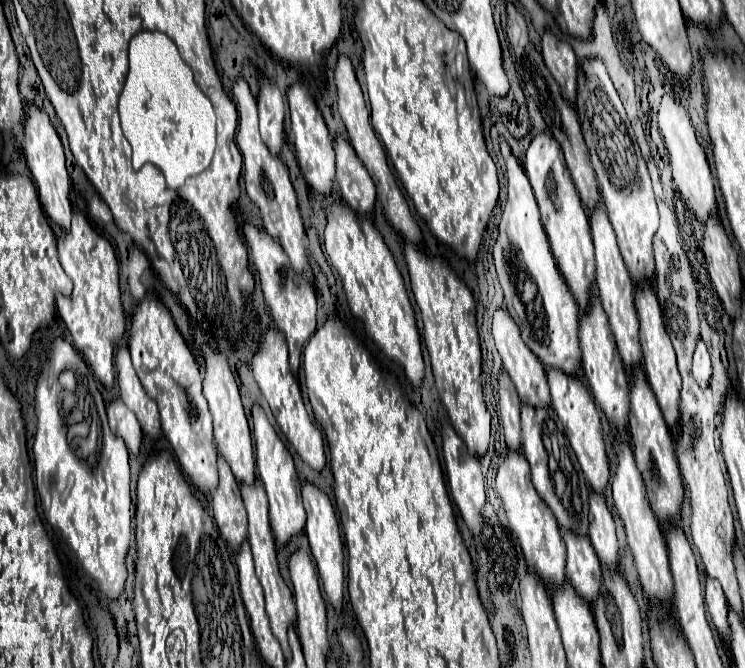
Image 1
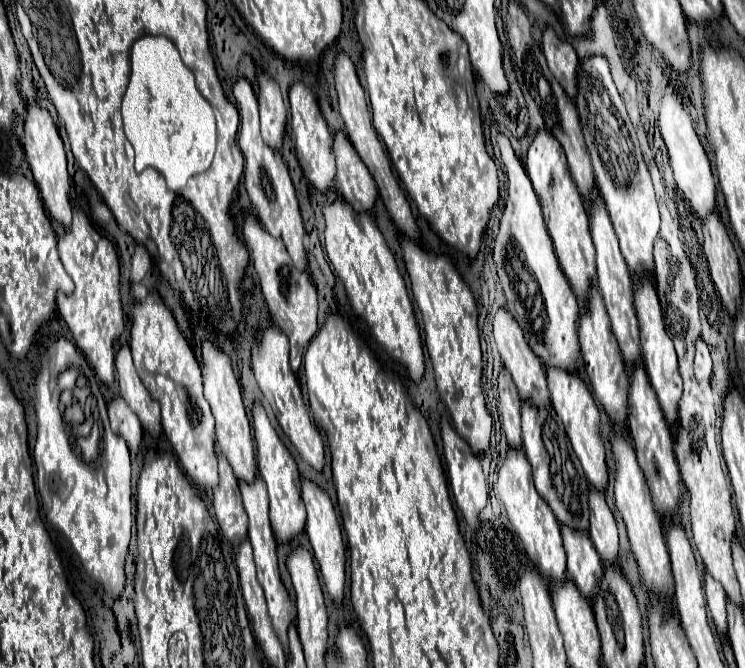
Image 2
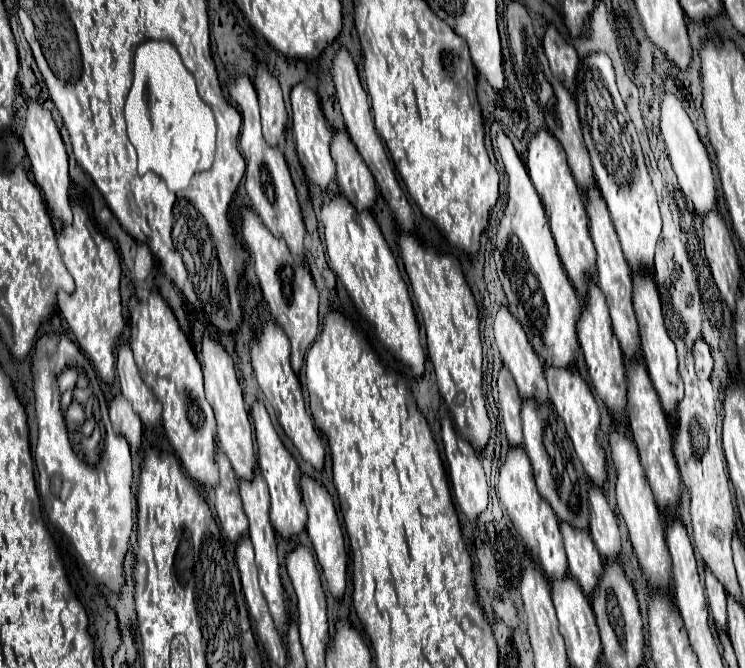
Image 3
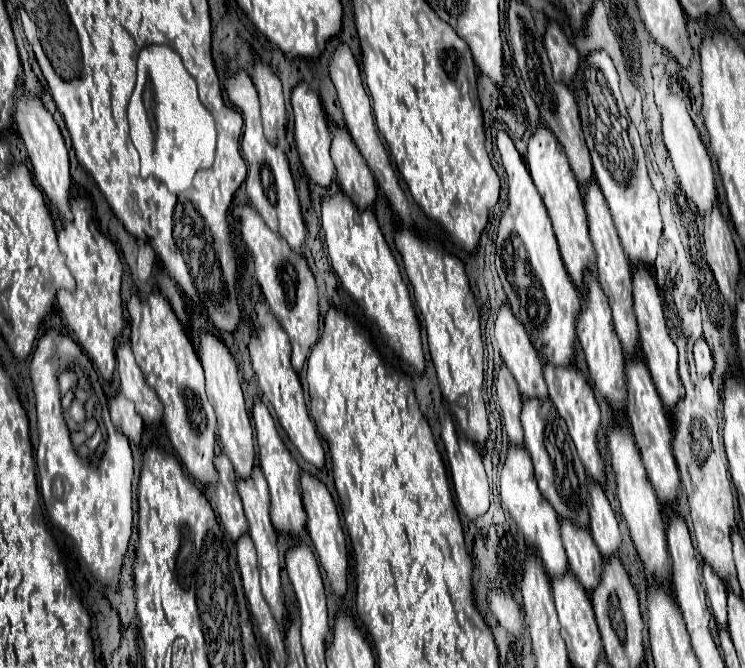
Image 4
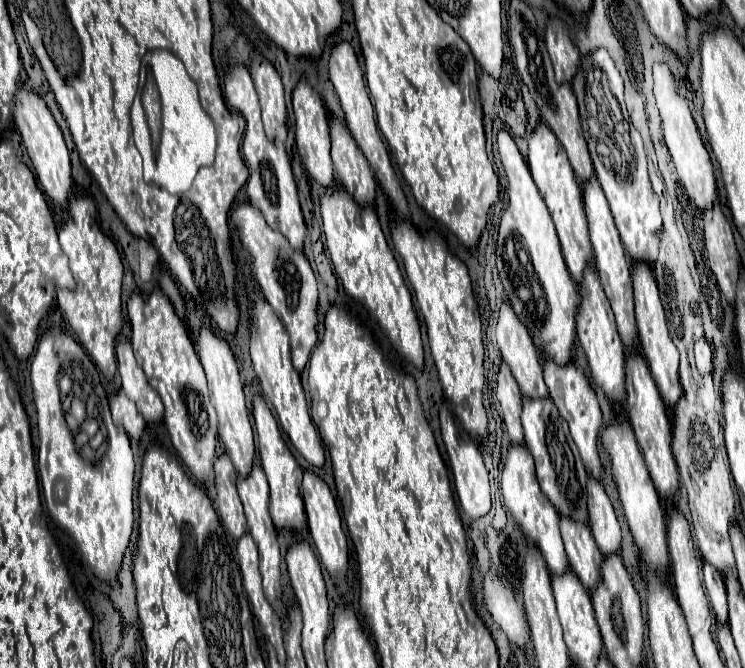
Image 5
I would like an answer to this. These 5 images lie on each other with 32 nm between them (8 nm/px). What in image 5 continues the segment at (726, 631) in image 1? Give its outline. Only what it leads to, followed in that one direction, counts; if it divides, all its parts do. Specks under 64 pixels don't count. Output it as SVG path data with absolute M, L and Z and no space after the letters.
M704 562L704 586L706 586L706 594L708 600L712 604L712 610L716 614L718 624L726 624L728 618L728 604L726 604L726 586L724 586L724 578L720 576L720 572L716 572L716 568L712 568L712 564Z

